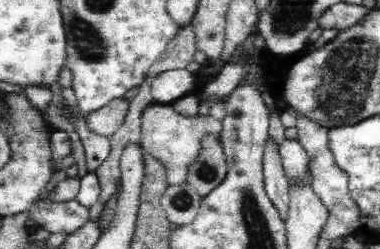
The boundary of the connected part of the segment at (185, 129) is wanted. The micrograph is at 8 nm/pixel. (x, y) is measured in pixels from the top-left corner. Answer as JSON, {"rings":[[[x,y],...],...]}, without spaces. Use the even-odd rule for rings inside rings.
{"rings":[[[152,103],[143,110],[141,115],[141,145],[145,151],[162,162],[170,186],[187,182],[188,166],[196,160],[204,136],[211,134],[214,139],[220,140],[221,130],[221,120],[212,117],[212,115],[183,116],[174,110],[172,104]]]}

